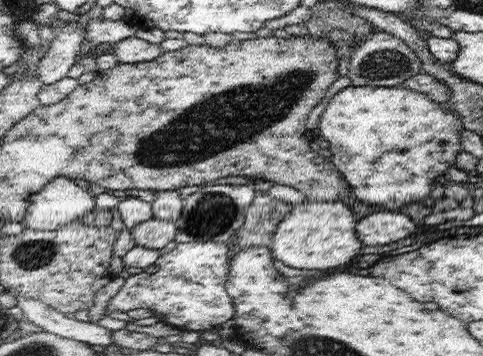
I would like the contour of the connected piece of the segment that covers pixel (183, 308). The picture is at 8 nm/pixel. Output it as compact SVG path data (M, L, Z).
M194 241L194 243L178 243L177 246L175 246L171 251L169 251L170 253L166 253L166 255L161 256L157 260L155 265L158 266L158 271L156 271L156 273L143 272L142 274L139 275L126 275L124 285L121 287L118 293L109 301L105 315L107 315L109 310L127 312L132 309L146 308L146 309L151 309L154 312L154 315L159 317L161 321L168 321L170 325L174 325L178 329L188 329L198 333L206 332L208 330L211 331L216 330L222 325L222 323L226 323L228 319L233 319L233 314L234 314L233 301L231 300L231 297L228 295L225 286L226 282L228 281L228 273L231 263L231 260L228 258L228 251L230 251L230 249L228 248L228 246L226 246L225 243L214 243L214 242L199 243L196 241Z

